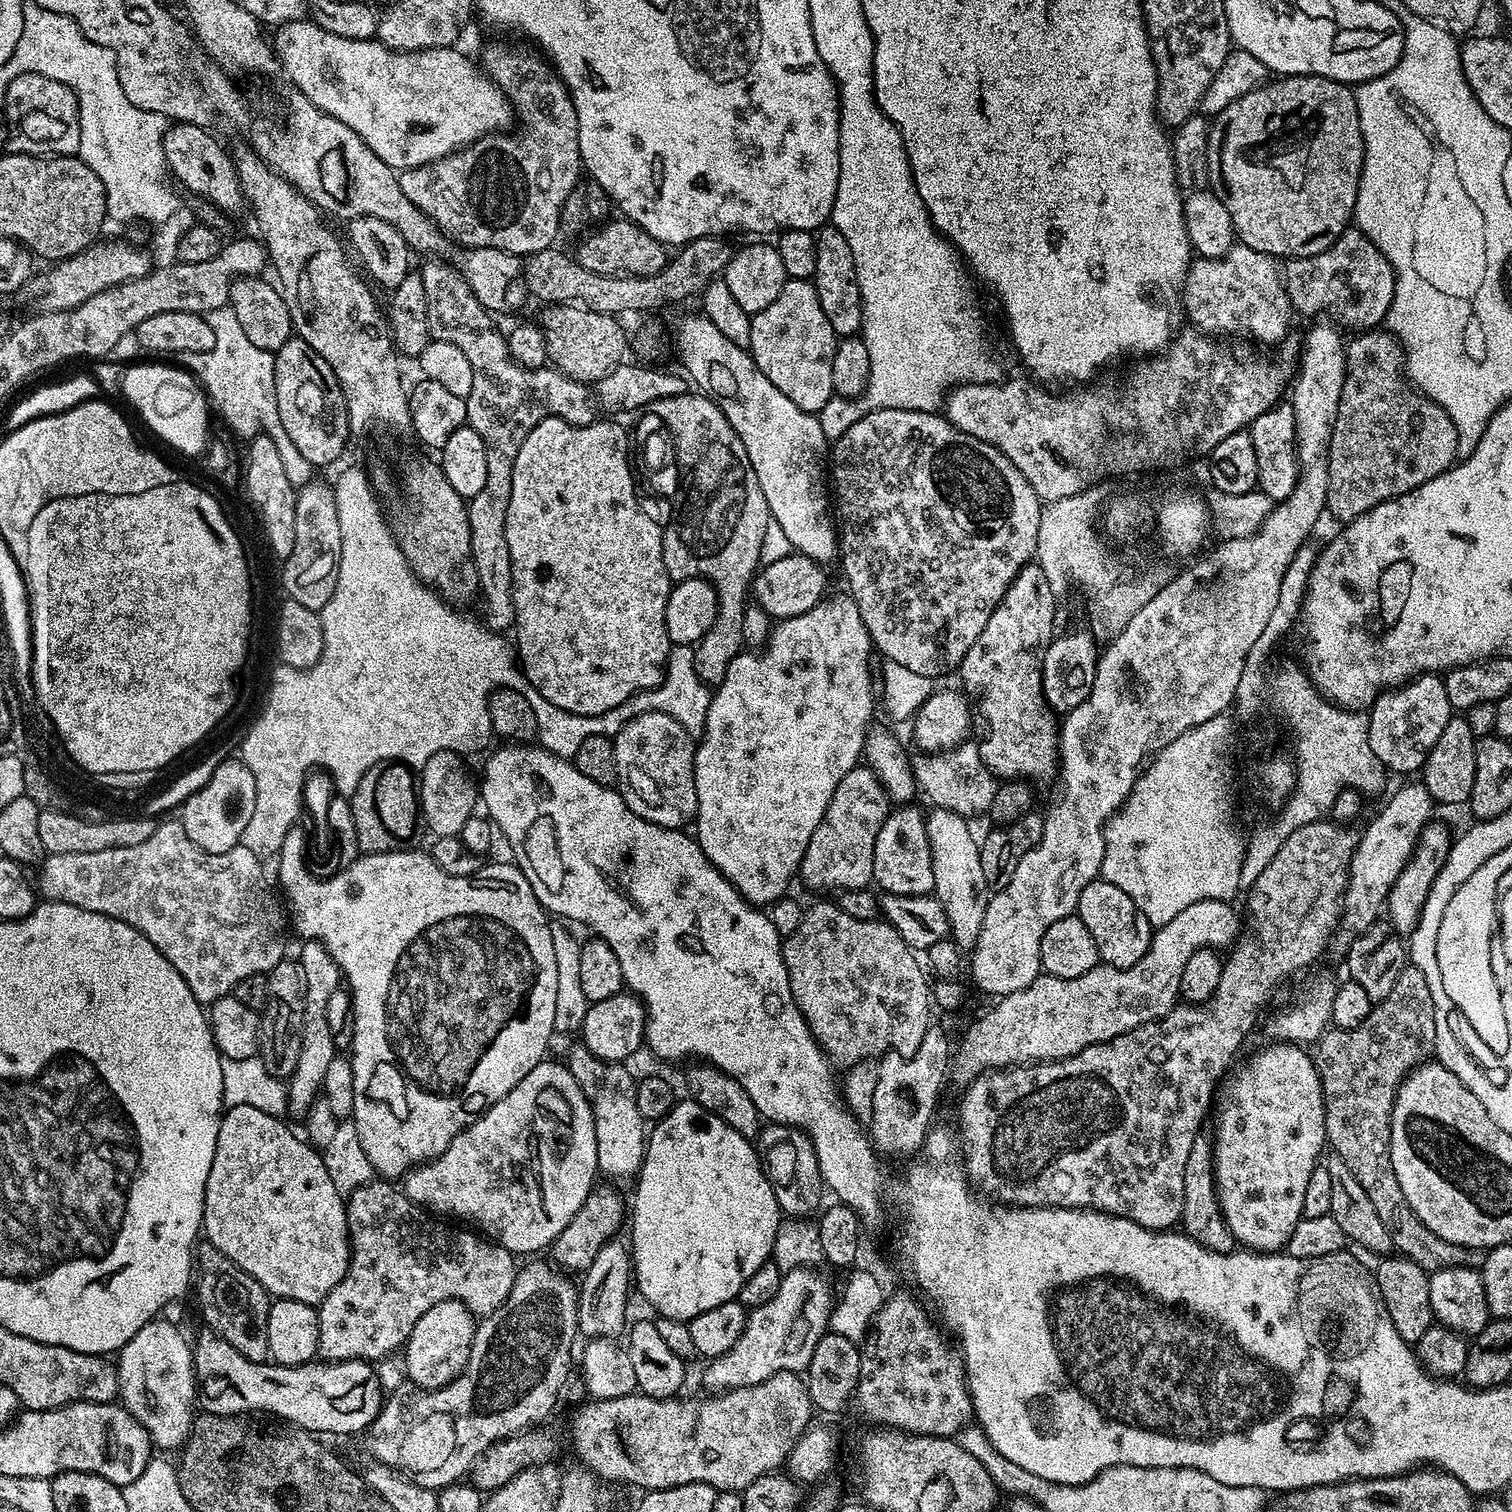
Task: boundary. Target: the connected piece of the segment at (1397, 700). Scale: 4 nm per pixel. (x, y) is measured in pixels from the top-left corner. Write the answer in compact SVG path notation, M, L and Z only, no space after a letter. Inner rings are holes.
M1436 674L1418 676L1398 688L1381 692L1372 703L1367 713L1370 750L1374 750L1374 758L1378 758L1389 773L1419 773L1434 742L1438 742L1442 730L1446 730L1446 722L1450 722L1453 715L1443 679Z

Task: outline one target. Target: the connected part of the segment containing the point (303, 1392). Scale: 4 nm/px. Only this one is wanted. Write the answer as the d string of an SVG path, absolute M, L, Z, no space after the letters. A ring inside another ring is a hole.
M211 1330L205 1333L204 1344L212 1348L212 1364L195 1365L198 1404L203 1411L239 1417L248 1414L244 1412L273 1412L306 1432L333 1432L336 1436L363 1433L372 1427L380 1412L380 1380L367 1360L309 1362L295 1364L293 1368L275 1362L255 1364L250 1358L242 1358L226 1338Z

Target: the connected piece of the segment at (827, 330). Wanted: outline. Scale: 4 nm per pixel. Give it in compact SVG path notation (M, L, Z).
M788 279L784 283L782 294L766 306L766 310L755 313L751 317L750 342L747 346L758 370L762 372L782 392L808 413L818 414L830 402L834 395L834 354L838 337L832 328L830 318L826 318L826 310L822 310L822 302L818 302L816 286L812 280Z

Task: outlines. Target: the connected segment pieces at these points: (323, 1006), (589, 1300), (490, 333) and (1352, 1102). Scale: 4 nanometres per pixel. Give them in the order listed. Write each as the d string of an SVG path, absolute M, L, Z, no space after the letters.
M304 940L298 959L306 970L306 994L304 995L304 1025L302 1026L302 1050L298 1054L298 1066L287 1081L288 1108L306 1114L324 1085L326 1070L338 1055L336 1040L332 1037L332 1024L328 1021L328 999L336 987L341 987L342 973L331 954L318 940Z
M613 1238L594 1254L587 1272L583 1273L578 1284L578 1295L580 1305L578 1306L578 1329L579 1335L584 1338L603 1340L605 1338L616 1338L625 1331L629 1323L626 1308L630 1293L630 1281L633 1279L634 1269L629 1249L620 1241Z
M428 264L419 269L422 286L426 286L426 318L430 326L430 337L442 342L450 342L470 358L470 366L474 366L474 386L466 397L468 406L467 427L472 428L482 438L486 450L486 486L478 490L467 501L468 521L470 522L470 550L474 570L478 574L480 590L478 601L484 611L483 627L489 632L504 634L516 623L516 607L512 597L512 563L510 562L510 546L506 546L506 510L510 506L510 490L514 474L514 458L518 458L518 450L522 450L522 442L526 442L526 434L551 416L570 422L574 426L594 424L598 419L598 404L590 391L589 385L580 384L577 380L559 372L557 368L523 368L510 354L505 333L496 329L493 317L487 308L473 300L470 286L459 271L447 268L444 264Z
M1405 966L1400 972L1398 982L1394 982L1394 990L1390 990L1390 994L1386 994L1386 998L1373 1007L1372 1013L1368 1015L1366 1022L1362 1022L1362 1026L1329 1027L1314 1045L1316 1069L1324 1095L1324 1134L1331 1151L1338 1158L1342 1158L1342 1162L1346 1162L1350 1174L1358 1178L1358 1186L1362 1186L1370 1202L1374 1202L1374 1210L1378 1210L1378 1218L1382 1218L1386 1230L1390 1232L1392 1247L1399 1255L1413 1260L1429 1274L1447 1268L1479 1270L1484 1266L1485 1249L1452 1245L1432 1230L1428 1230L1418 1218L1418 1214L1414 1214L1410 1202L1406 1202L1406 1194L1402 1194L1402 1186L1398 1186L1398 1174L1394 1174L1394 1166L1390 1162L1392 1111L1396 1105L1400 1084L1417 1063L1425 1059L1424 1052L1433 1051L1435 1043L1434 998L1430 998L1430 986L1426 983L1422 970L1415 966Z

